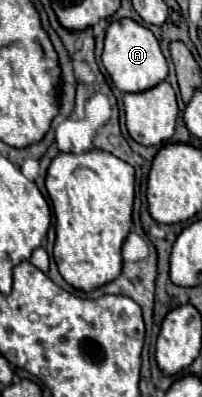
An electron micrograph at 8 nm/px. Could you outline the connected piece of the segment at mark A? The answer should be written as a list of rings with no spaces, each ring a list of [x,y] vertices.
[[[121,18],[109,24],[105,34],[105,50],[101,58],[113,84],[121,92],[141,92],[167,78],[167,60],[161,52],[159,40],[149,28],[141,26],[133,18]]]

